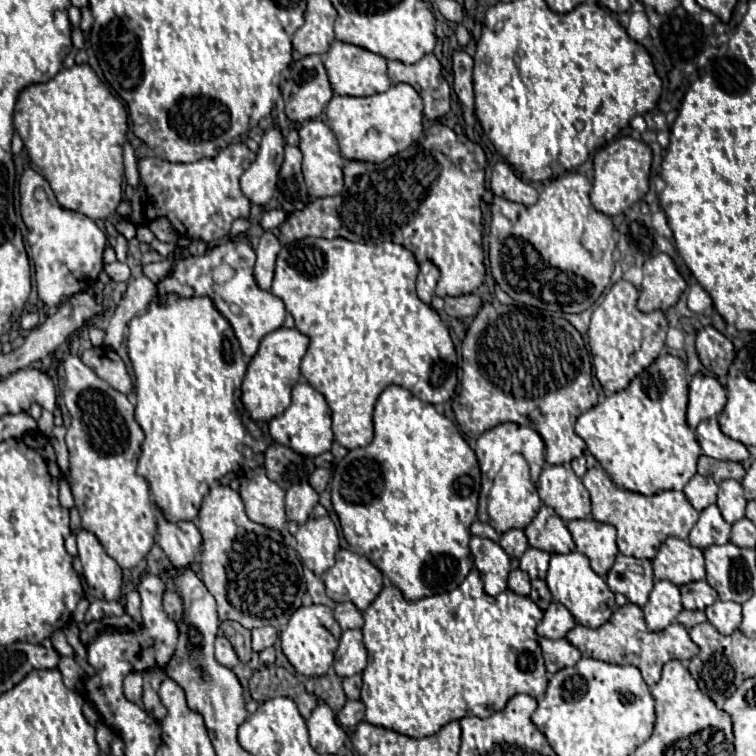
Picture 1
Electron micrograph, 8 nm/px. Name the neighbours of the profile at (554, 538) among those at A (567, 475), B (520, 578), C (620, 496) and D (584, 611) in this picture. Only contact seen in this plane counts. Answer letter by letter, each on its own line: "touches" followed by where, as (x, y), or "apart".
A: touches (555, 512)
B: apart
C: apart
D: touches (563, 553)

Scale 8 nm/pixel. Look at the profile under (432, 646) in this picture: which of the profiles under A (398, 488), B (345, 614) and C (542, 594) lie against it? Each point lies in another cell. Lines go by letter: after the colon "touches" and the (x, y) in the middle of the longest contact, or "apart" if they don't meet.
A: touches (429, 595)
B: touches (363, 619)
C: touches (535, 603)

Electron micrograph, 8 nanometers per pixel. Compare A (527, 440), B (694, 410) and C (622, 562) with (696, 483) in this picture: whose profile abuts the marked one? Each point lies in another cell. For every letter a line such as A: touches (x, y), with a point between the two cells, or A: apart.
A: apart
B: apart
C: apart

